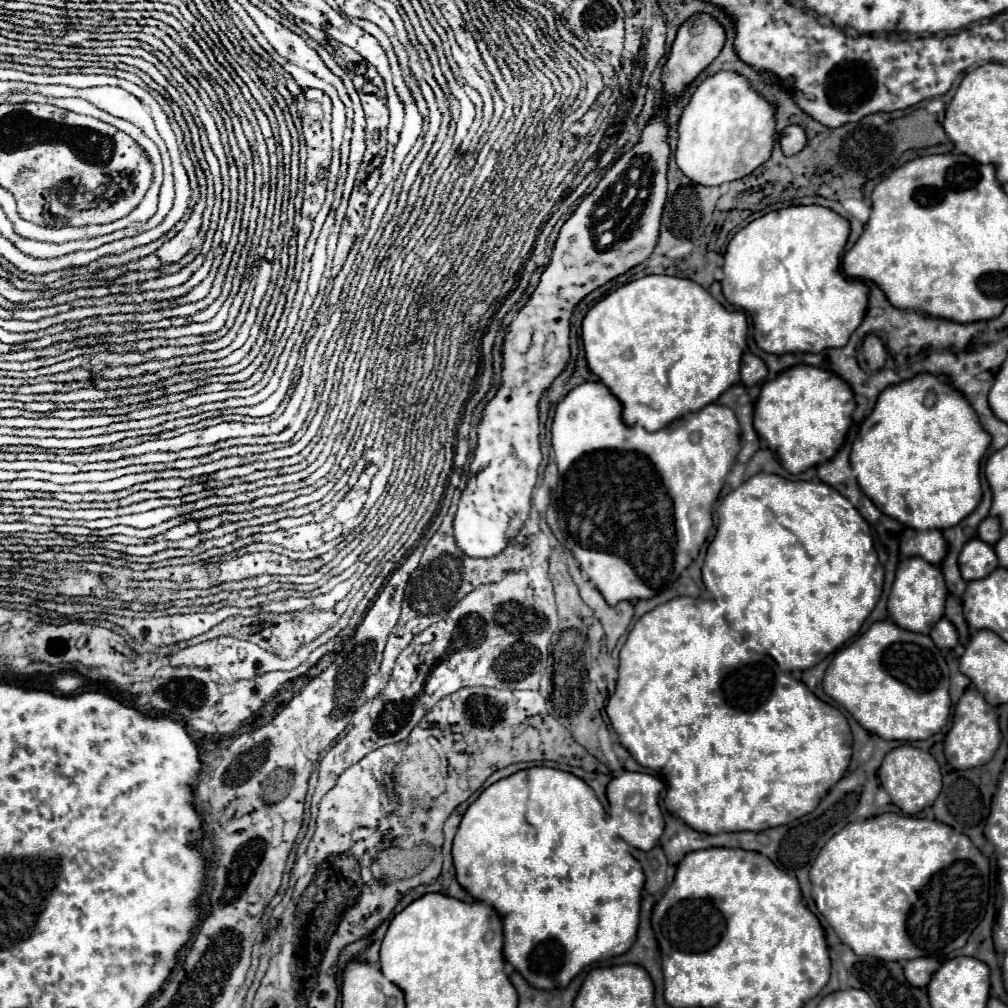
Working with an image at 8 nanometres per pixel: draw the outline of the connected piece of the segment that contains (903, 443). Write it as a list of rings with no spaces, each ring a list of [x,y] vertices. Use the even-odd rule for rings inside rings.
[[[917,375],[911,381],[887,387],[879,395],[873,413],[863,421],[853,443],[851,467],[863,493],[885,515],[917,531],[947,529],[973,513],[981,501],[979,463],[989,443],[991,435],[981,431],[975,411],[959,391],[953,391],[945,379],[937,379],[935,375]],[[927,391],[937,395],[937,403],[933,407],[925,407],[923,403]]]

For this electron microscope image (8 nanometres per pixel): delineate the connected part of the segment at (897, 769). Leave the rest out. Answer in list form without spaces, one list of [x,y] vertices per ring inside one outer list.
[[[901,745],[885,755],[879,767],[879,781],[881,781],[881,787],[889,793],[891,801],[907,815],[915,815],[925,807],[929,807],[941,791],[941,773],[939,773],[937,761],[929,751],[923,751],[911,745]]]

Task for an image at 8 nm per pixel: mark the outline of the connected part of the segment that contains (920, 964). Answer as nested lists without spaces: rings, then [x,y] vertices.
[[[921,957],[921,959],[911,959],[903,965],[905,977],[913,987],[927,987],[933,971],[937,971],[939,961],[937,959],[929,959],[929,957]]]

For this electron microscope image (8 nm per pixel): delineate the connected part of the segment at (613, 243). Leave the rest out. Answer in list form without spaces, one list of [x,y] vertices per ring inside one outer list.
[[[655,115],[643,129],[641,141],[611,165],[593,193],[565,221],[539,287],[509,325],[503,343],[503,383],[483,411],[469,481],[453,519],[455,545],[467,557],[499,555],[527,521],[541,463],[537,399],[569,361],[569,317],[575,305],[653,253],[667,199],[667,159],[667,125]]]

